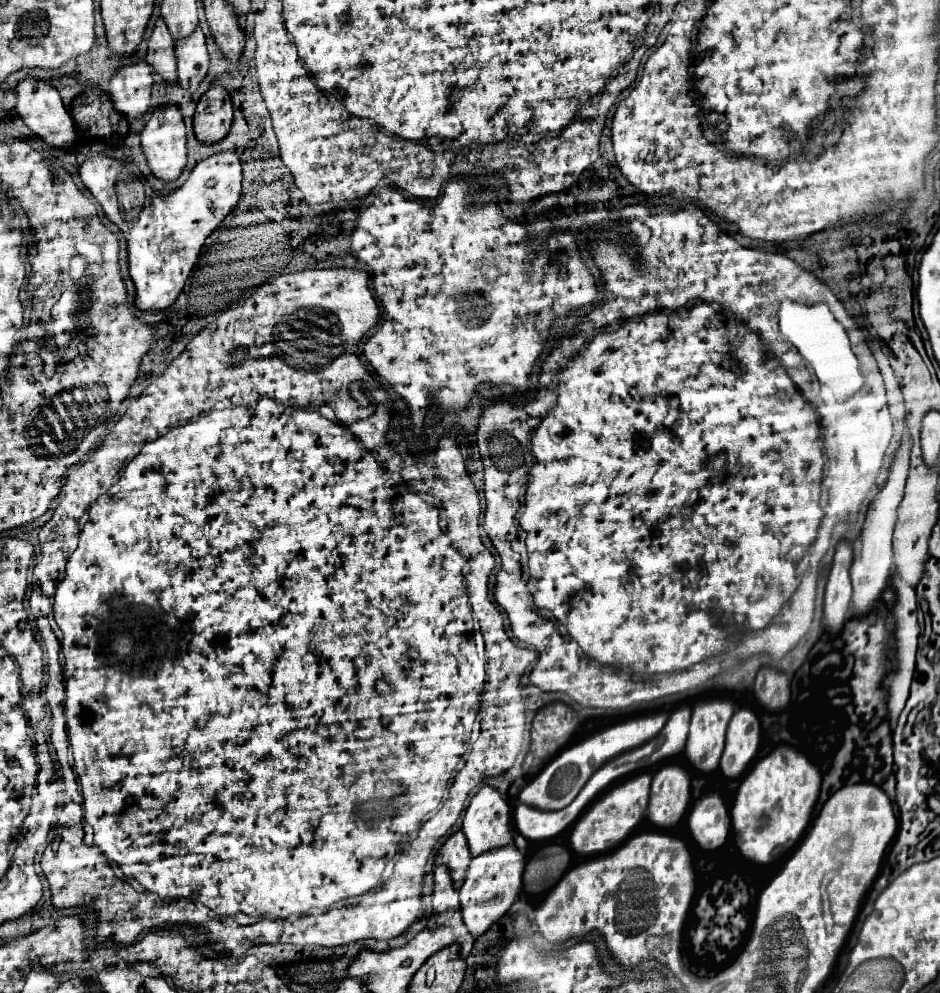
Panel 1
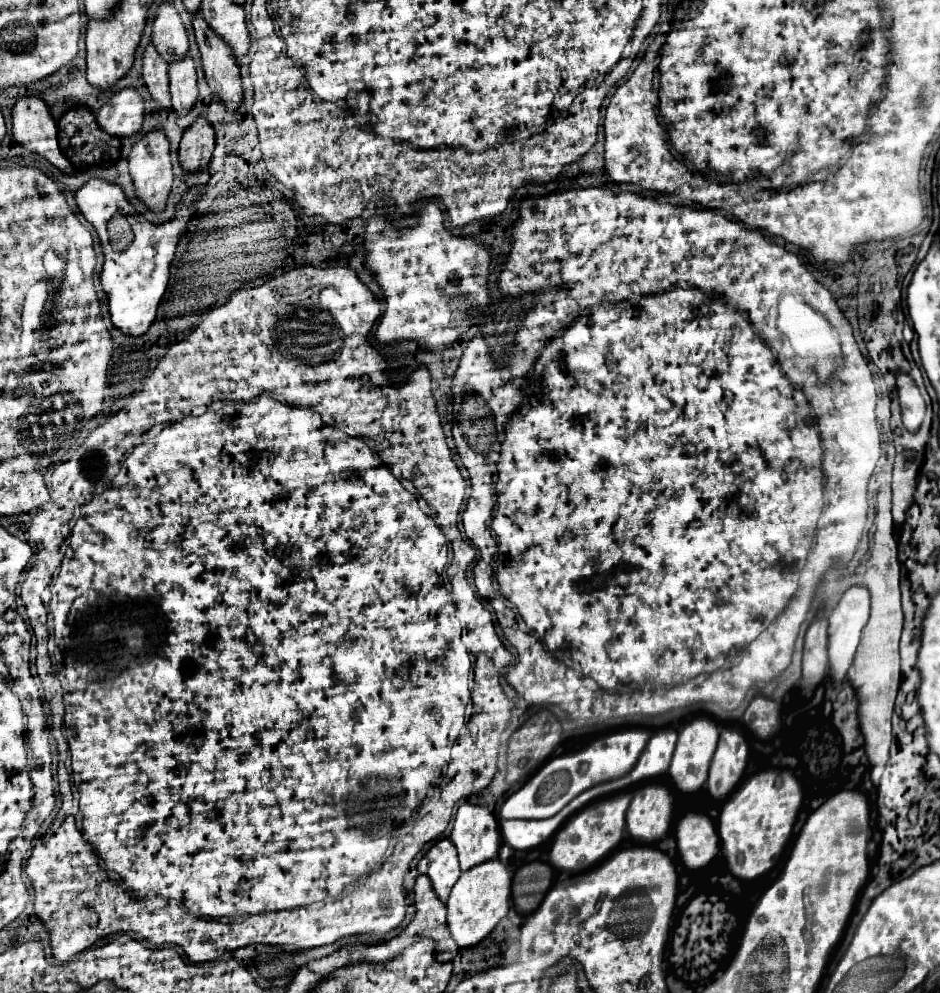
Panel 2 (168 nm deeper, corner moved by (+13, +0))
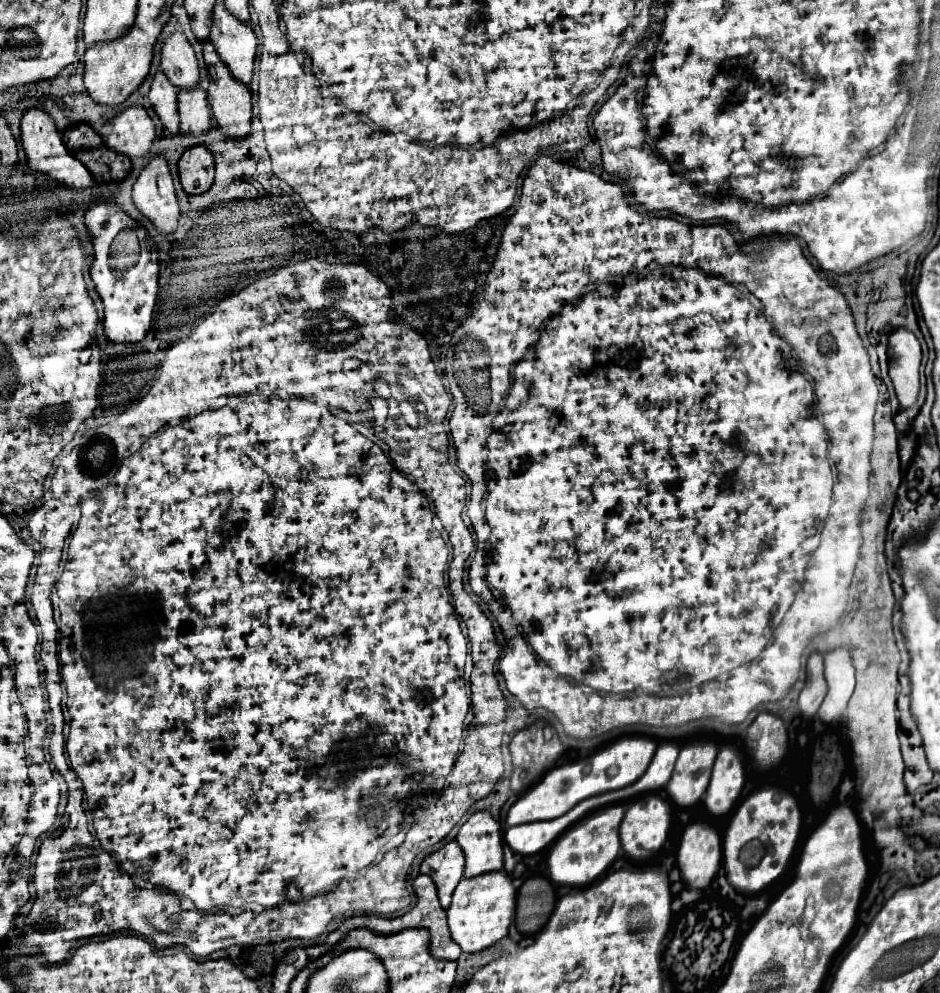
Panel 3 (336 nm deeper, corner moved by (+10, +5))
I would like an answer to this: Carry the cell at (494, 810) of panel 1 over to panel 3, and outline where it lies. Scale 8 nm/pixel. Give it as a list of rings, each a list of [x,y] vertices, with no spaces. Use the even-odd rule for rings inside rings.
[[[489,811],[471,815],[461,825],[455,839],[465,853],[465,875],[477,877],[489,871],[503,871],[503,837],[501,825]]]

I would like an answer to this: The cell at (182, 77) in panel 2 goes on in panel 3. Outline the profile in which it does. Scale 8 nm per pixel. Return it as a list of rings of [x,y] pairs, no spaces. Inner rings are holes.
[[[201,87],[179,93],[179,117],[183,135],[199,135],[213,127],[211,109],[207,105],[207,93]]]

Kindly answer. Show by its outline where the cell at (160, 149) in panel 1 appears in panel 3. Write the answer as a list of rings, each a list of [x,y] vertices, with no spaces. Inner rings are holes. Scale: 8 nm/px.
[[[155,157],[133,185],[133,203],[161,233],[171,235],[177,229],[179,205],[173,179],[163,157]]]

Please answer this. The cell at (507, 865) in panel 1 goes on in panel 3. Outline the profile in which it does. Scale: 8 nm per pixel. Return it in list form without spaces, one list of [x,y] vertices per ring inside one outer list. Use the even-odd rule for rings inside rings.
[[[505,871],[485,873],[473,879],[461,879],[461,883],[453,893],[451,907],[447,909],[451,937],[465,953],[479,953],[495,945],[503,937],[507,937],[513,915],[515,915],[515,887],[511,885]]]

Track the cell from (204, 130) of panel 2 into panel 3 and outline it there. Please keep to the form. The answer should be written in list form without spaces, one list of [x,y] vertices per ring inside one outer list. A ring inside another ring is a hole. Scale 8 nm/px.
[[[191,147],[183,153],[179,161],[179,179],[187,195],[197,195],[207,191],[213,183],[213,155],[207,147]]]

